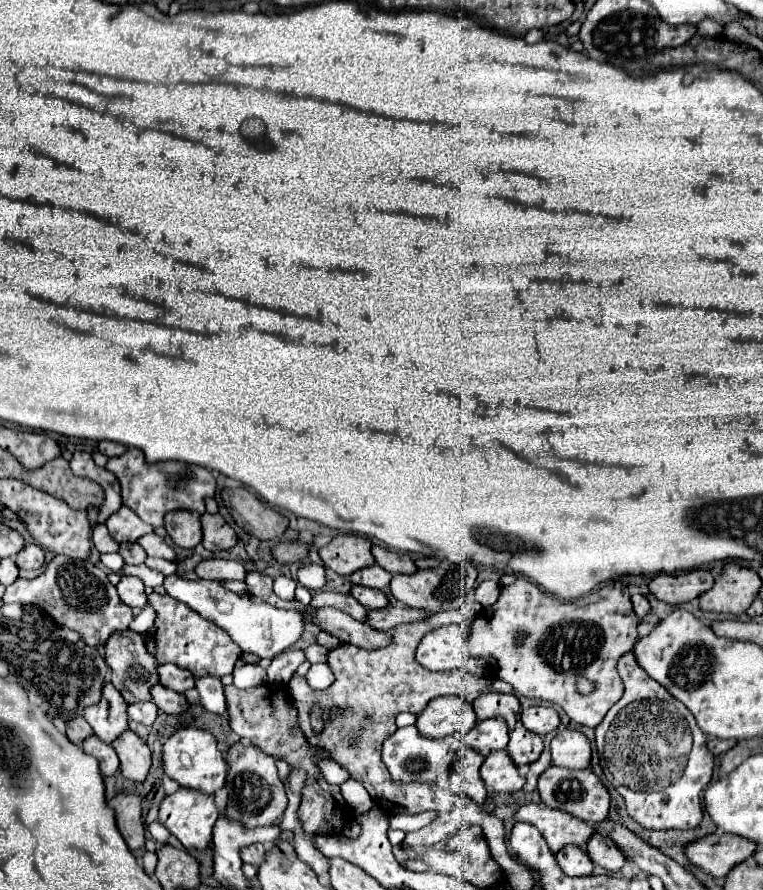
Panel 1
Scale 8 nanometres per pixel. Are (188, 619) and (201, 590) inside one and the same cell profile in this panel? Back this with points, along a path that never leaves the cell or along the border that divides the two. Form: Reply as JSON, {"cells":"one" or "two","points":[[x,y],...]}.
{"cells":"two","points":[[167,595],[189,606],[189,608],[201,614],[203,618],[214,622],[226,632]]}

